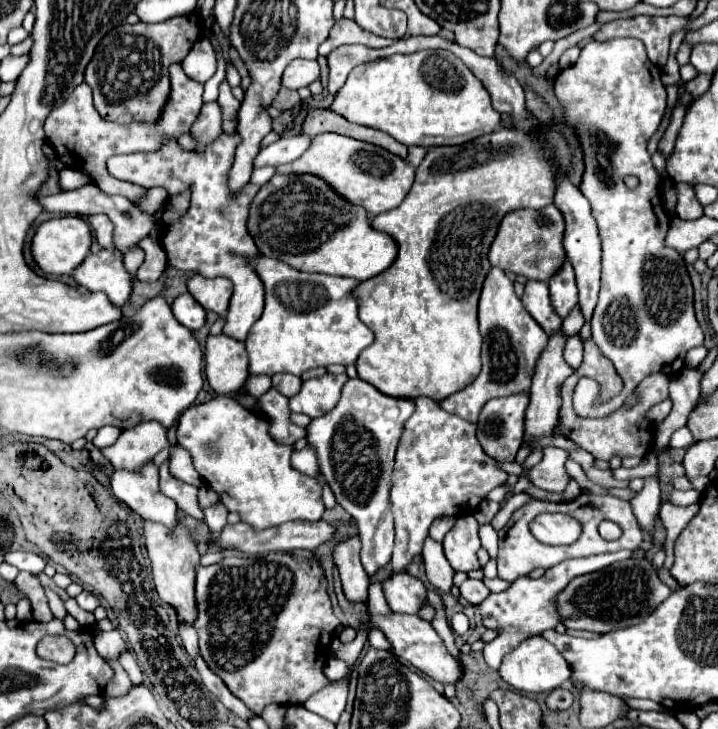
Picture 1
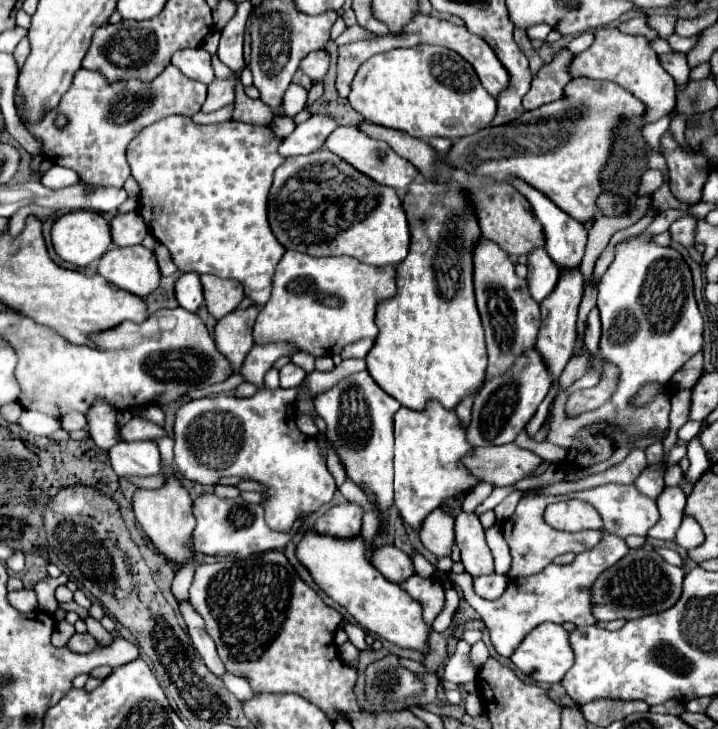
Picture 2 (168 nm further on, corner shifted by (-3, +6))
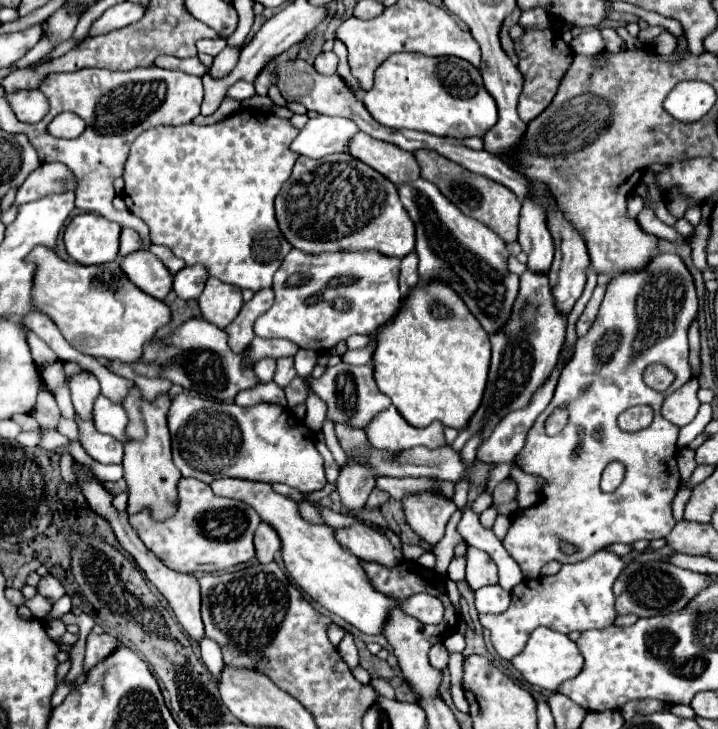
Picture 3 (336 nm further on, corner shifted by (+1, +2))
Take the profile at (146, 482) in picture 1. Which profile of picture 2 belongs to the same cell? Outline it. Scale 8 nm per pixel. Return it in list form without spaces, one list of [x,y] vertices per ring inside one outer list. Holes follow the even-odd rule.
[[[120,442],[108,450],[114,472],[124,478],[126,474],[152,476],[160,474],[160,452],[154,442]]]

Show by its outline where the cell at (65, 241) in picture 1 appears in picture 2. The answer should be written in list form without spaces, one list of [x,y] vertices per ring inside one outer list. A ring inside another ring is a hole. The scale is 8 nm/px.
[[[74,210],[74,212],[68,212],[68,214],[62,214],[54,228],[52,228],[52,242],[54,242],[54,248],[56,248],[56,254],[74,264],[74,266],[88,266],[96,260],[100,260],[100,256],[104,256],[104,252],[112,246],[112,234],[110,234],[110,228],[108,228],[108,220],[94,212],[94,210]]]

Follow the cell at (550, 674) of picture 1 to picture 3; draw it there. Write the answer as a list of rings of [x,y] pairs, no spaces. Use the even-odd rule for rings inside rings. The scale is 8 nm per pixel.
[[[536,628],[524,648],[524,652],[520,652],[518,656],[512,658],[512,664],[520,670],[520,674],[534,686],[546,688],[546,690],[556,690],[560,682],[576,676],[584,664],[584,658],[576,646],[576,642],[572,642],[566,634],[562,632],[554,632],[548,628]]]

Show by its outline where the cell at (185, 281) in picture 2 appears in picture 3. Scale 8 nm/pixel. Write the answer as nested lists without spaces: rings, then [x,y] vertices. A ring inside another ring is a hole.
[[[200,264],[186,266],[174,276],[174,292],[186,302],[196,300],[202,294],[206,280],[208,280],[208,274],[206,274],[204,266],[200,266]]]

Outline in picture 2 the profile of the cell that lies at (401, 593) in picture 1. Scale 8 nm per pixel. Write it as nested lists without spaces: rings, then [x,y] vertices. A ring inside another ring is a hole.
[[[378,546],[372,550],[370,562],[376,570],[382,572],[382,576],[394,584],[400,584],[408,576],[414,574],[412,560],[406,552],[398,550],[396,546]]]

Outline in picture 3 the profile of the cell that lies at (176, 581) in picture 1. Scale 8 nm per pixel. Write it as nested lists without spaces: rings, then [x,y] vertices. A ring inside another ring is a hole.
[[[134,388],[126,400],[124,410],[130,418],[128,422],[128,436],[132,442],[124,446],[124,480],[128,484],[128,514],[138,514],[142,510],[152,512],[152,520],[164,522],[176,514],[178,504],[178,482],[180,470],[172,462],[170,454],[170,434],[166,424],[166,414],[170,408],[170,398],[160,396],[156,402],[144,402],[140,398],[138,388]]]

